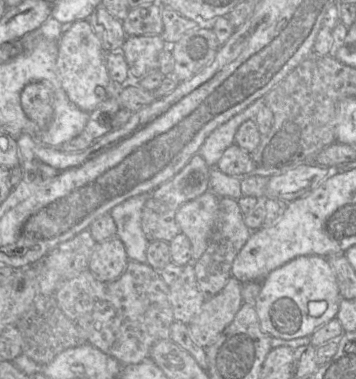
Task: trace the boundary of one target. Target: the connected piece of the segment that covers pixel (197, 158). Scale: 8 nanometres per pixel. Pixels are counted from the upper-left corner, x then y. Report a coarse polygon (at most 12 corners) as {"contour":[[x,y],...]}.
{"contour":[[196,154],[153,190],[142,212],[149,241],[181,233],[184,203],[210,190],[211,167]]}

